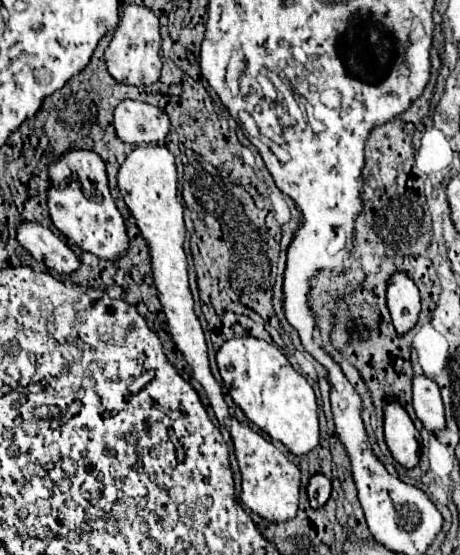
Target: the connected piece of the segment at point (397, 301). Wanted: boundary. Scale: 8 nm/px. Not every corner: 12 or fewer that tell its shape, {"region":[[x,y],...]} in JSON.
{"region":[[399,271],[387,287],[397,335],[415,327],[419,289]]}

